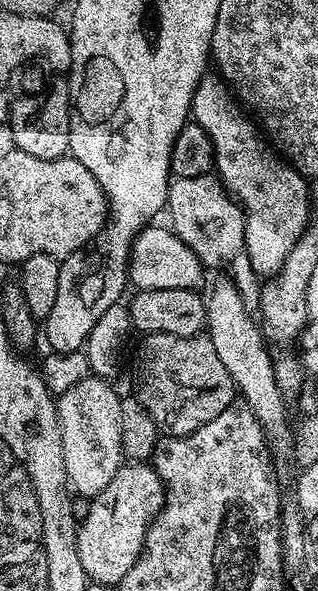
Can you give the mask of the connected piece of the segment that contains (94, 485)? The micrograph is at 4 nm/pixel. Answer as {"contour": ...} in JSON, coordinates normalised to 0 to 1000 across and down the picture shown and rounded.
{"contour":[[[267,635],[176,677],[176,706],[195,738],[201,804],[223,831],[286,843],[333,829],[346,809],[384,788],[377,761],[377,680],[343,645]]]}

